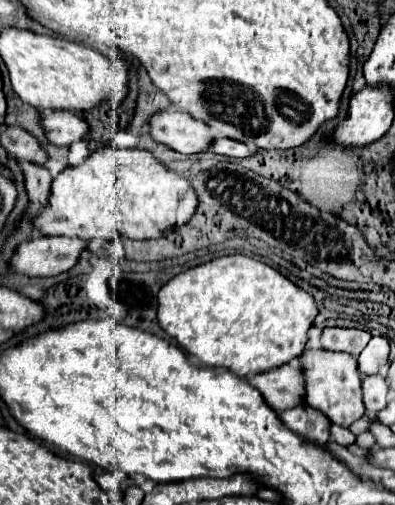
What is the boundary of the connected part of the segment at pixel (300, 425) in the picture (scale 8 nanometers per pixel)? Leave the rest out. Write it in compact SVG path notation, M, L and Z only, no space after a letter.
M301 403L293 409L283 411L279 417L289 429L297 431L299 435L307 435L319 445L325 445L331 437L331 431L329 431L331 421L319 409L313 409L311 405Z

